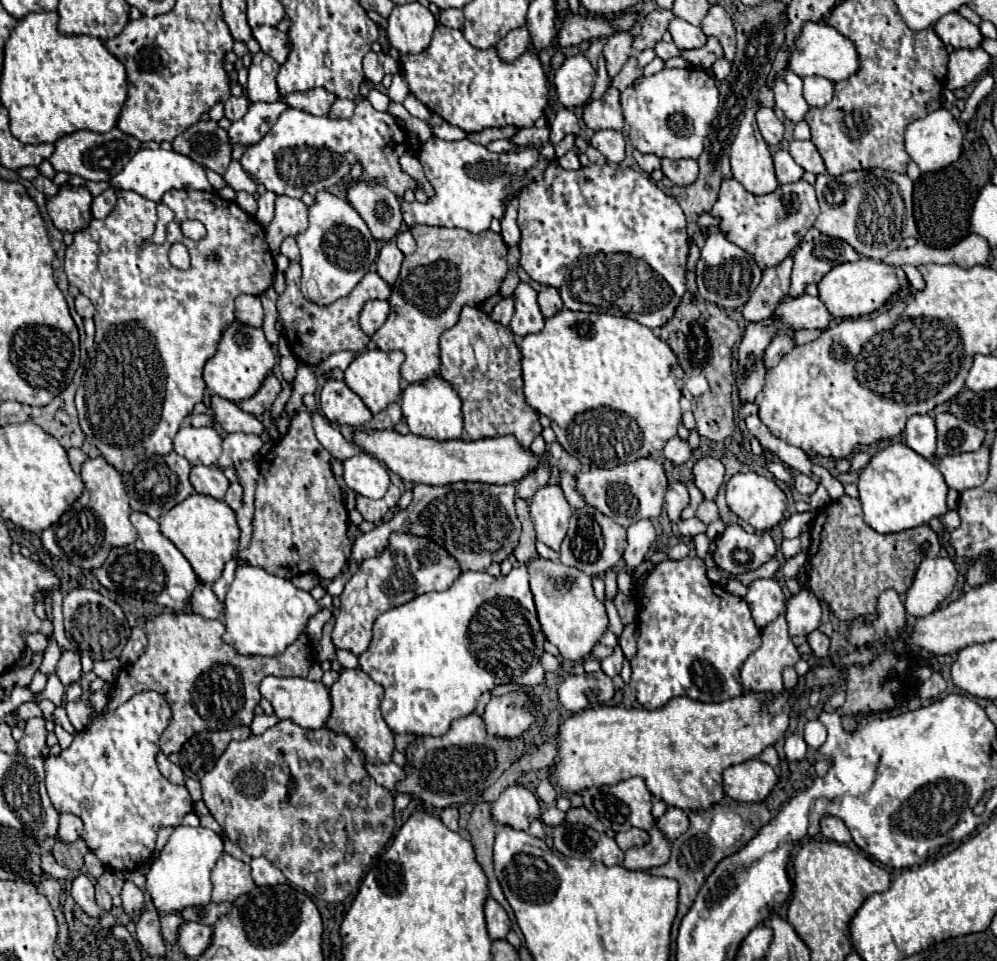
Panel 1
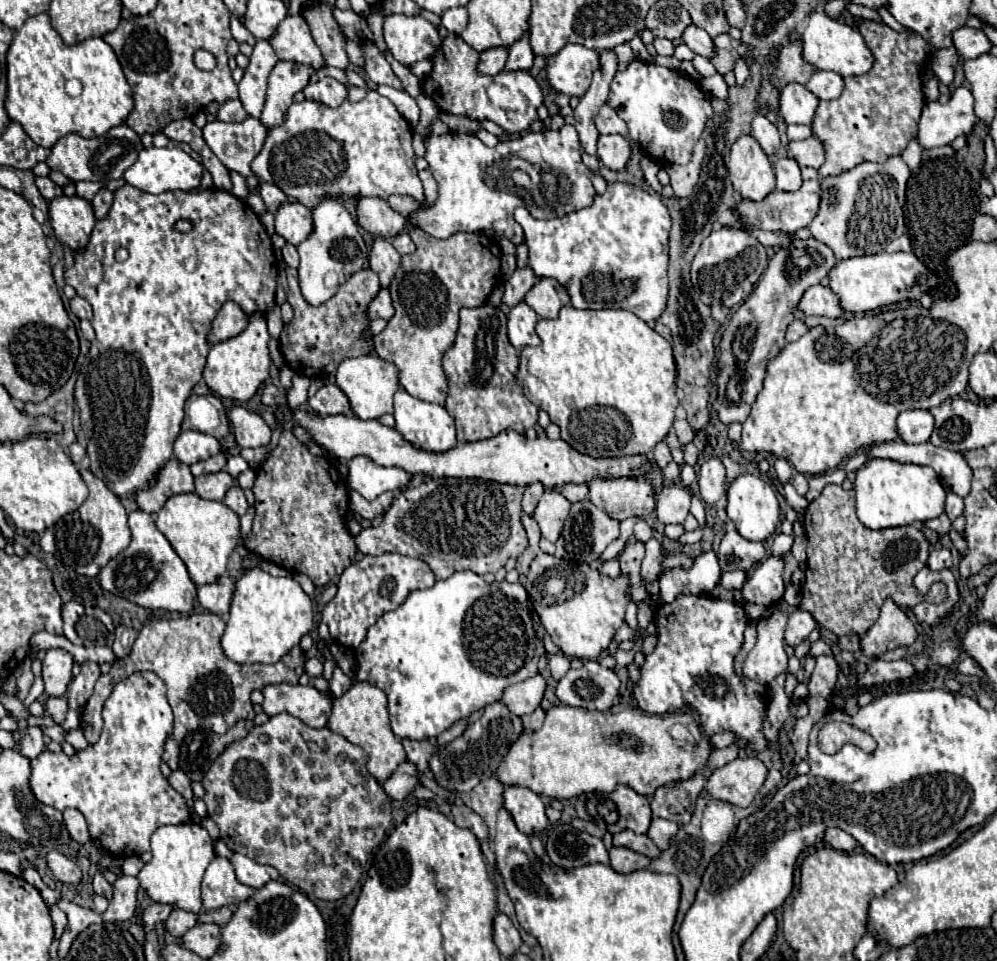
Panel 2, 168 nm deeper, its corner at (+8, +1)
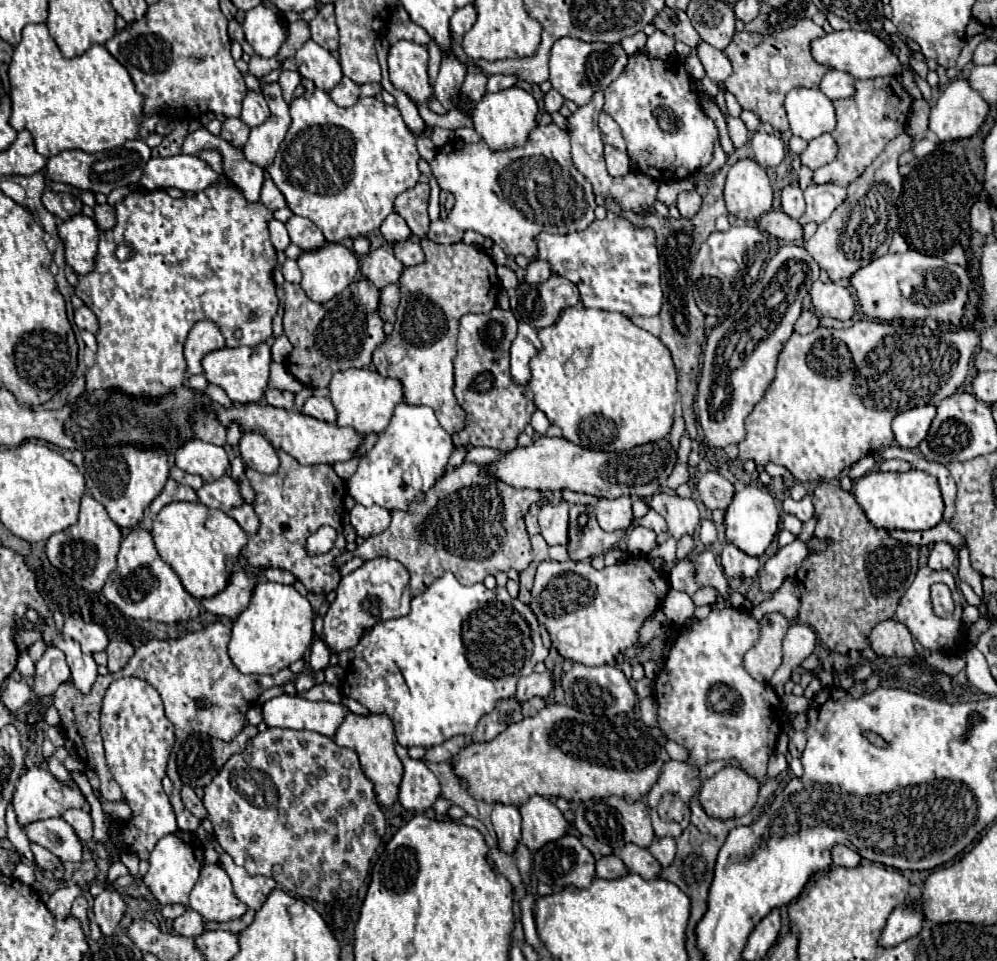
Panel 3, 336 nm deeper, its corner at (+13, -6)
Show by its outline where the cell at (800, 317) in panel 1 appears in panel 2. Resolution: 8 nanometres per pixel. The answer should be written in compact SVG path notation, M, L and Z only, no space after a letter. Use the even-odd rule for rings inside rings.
M816 284L810 286L798 308L806 314L806 316L826 316L826 318L840 318L844 314L844 310L838 306L838 294L834 294L828 286Z

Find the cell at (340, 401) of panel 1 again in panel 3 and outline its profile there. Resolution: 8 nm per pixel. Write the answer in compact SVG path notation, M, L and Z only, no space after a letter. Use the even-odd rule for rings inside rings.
M309 397L307 403L303 405L301 413L315 417L315 419L321 419L321 421L327 421L327 423L337 421L337 411L335 411L329 397Z

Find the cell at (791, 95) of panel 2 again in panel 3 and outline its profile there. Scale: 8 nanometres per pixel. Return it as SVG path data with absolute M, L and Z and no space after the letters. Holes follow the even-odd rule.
M791 89L785 97L785 111L791 133L805 141L833 131L833 103L817 89Z

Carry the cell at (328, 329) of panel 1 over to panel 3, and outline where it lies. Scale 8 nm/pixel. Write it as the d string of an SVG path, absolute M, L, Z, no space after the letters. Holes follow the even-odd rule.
M369 279L351 283L343 293L327 303L313 303L297 283L283 283L285 315L283 327L293 351L285 359L287 371L305 387L327 387L331 375L341 369L369 367L375 347L385 341L383 321L377 313L379 289Z

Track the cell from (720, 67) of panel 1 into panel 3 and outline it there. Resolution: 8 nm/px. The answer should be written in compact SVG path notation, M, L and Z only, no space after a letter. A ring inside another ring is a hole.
M729 113L725 117L725 121L727 121L727 129L729 129L729 137L731 137L733 145L741 147L747 141L747 137L749 137L749 131L747 131L745 123L739 117L731 117Z

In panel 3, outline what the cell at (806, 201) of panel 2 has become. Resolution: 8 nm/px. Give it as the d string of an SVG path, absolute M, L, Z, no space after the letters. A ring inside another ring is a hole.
M811 183L805 191L805 213L797 219L801 225L815 221L815 223L823 223L843 201L845 201L845 189L833 183L825 183L825 185L815 185Z

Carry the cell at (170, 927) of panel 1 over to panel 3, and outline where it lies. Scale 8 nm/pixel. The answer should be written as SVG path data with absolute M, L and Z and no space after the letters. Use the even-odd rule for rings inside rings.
M189 907L173 921L173 931L183 937L197 937L203 933L203 917Z

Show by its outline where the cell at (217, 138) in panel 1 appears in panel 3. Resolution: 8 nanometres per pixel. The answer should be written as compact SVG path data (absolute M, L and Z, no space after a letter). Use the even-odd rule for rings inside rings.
M201 151L197 155L201 161L205 161L213 171L217 173L223 173L223 163L221 163L221 155L217 151Z

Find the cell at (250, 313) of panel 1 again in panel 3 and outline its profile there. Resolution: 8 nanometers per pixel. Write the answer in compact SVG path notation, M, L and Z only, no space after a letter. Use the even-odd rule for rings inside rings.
M199 321L185 343L185 361L187 361L187 369L189 375L199 375L203 373L201 369L201 359L215 351L215 349L223 349L225 347L225 337L219 331L219 327L213 321Z

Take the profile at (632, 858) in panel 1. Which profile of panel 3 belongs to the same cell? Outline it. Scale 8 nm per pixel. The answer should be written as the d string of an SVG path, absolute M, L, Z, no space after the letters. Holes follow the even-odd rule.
M607 855L607 857L601 857L597 861L597 877L601 879L619 879L623 875L627 875L627 867L625 863L617 857L617 855Z

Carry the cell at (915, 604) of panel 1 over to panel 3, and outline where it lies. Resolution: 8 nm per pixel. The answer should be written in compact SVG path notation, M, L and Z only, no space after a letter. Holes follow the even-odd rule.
M937 543L929 553L929 567L935 571L949 569L955 563L955 559L957 559L957 553L955 549L951 549L949 543Z

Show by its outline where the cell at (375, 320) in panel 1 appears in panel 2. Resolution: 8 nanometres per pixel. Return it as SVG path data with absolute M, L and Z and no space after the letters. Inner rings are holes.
M382 288L378 292L378 296L372 300L372 304L368 308L368 314L372 320L376 320L376 318L390 320L394 316L394 306L390 304L390 290L388 288Z

